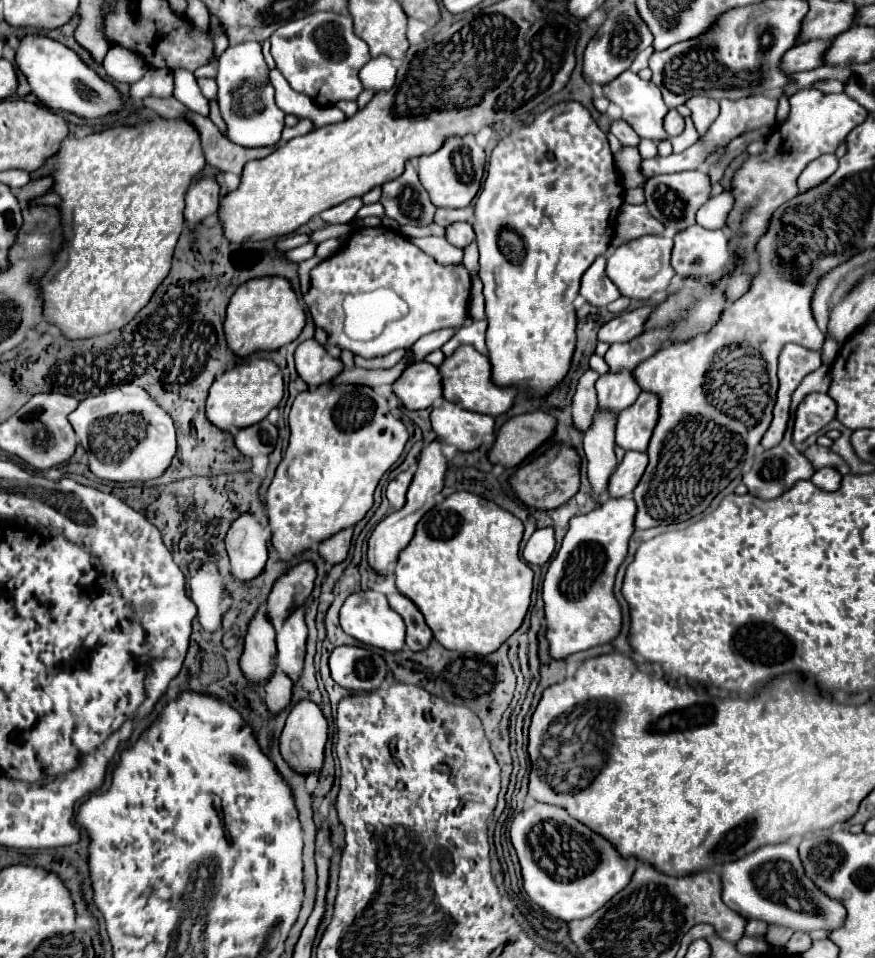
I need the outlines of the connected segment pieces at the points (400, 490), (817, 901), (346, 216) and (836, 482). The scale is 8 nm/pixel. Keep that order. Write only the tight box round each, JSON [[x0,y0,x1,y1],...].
[[386,472,412,510],[720,842,846,932],[320,198,362,224],[810,468,842,492]]

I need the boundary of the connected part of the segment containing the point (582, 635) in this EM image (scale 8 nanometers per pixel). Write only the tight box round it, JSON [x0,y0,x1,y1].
[542,498,636,660]

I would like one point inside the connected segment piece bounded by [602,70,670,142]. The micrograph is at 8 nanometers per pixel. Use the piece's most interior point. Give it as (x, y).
(640, 100)

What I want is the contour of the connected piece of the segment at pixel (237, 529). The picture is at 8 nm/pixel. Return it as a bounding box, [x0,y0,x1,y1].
[226,514,266,582]

